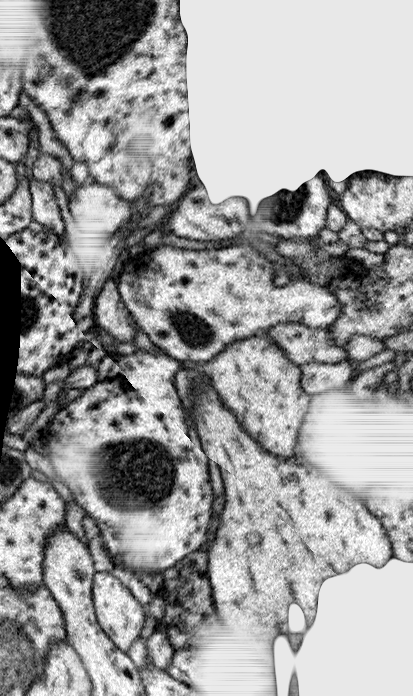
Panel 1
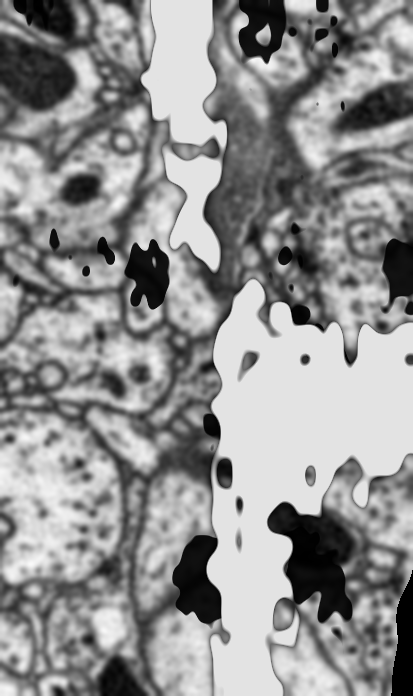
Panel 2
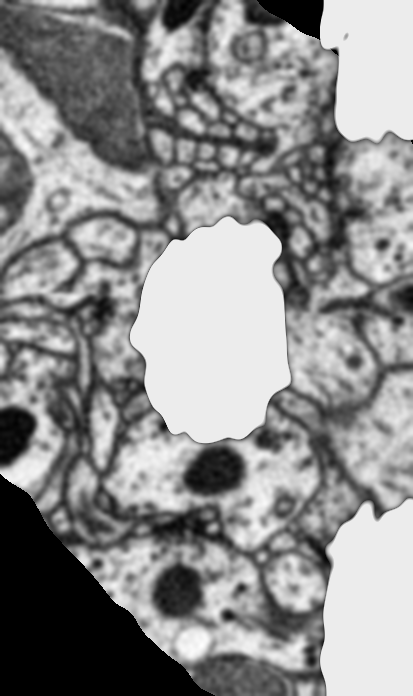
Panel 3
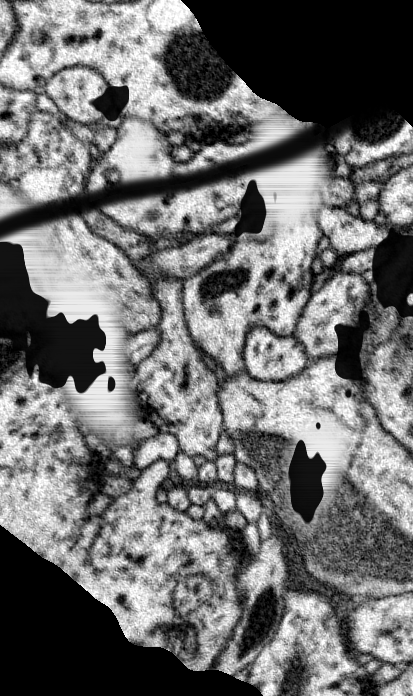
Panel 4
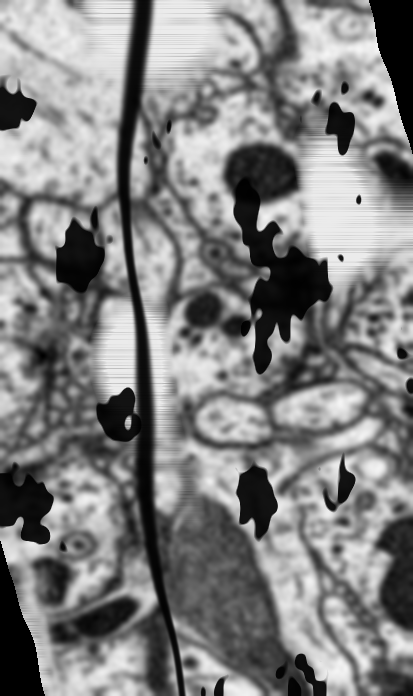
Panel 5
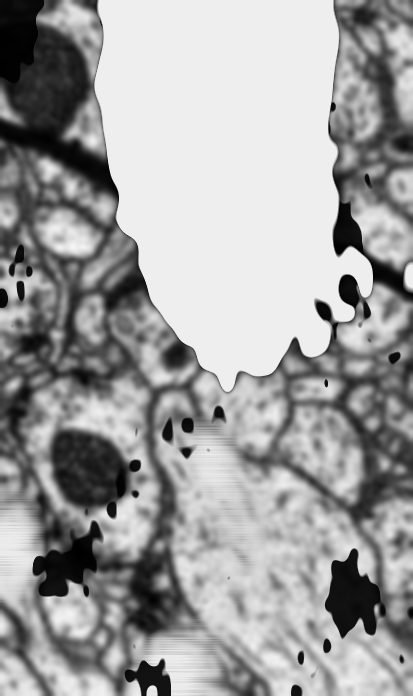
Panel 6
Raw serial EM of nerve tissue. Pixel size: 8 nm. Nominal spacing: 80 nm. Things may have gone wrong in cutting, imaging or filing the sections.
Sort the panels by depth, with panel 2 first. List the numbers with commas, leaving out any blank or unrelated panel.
2, 4, 3, 5, 1, 6

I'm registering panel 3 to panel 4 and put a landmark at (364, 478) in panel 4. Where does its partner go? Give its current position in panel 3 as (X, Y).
(52, 114)

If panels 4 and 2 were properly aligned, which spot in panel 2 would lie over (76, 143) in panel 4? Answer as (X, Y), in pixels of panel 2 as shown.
(54, 617)

